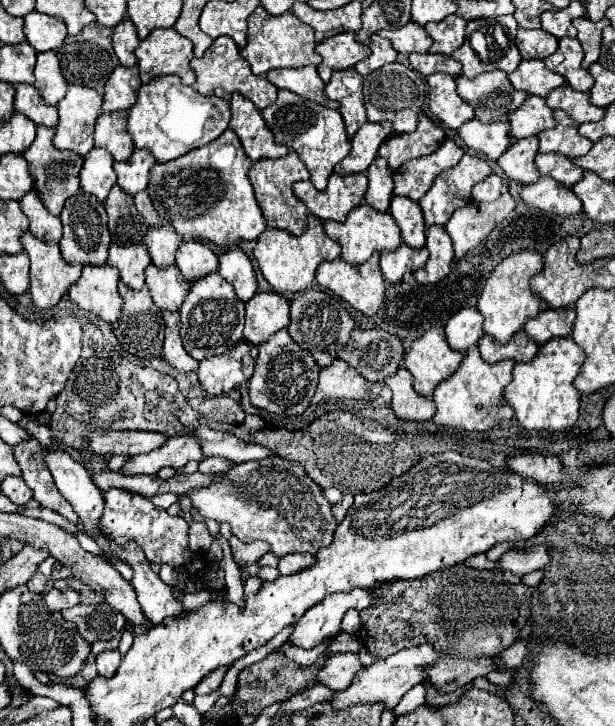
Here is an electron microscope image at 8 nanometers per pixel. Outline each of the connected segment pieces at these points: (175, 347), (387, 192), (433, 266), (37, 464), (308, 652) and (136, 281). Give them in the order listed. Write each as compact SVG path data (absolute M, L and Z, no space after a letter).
M163 313L163 319L165 319L165 345L163 345L163 357L169 361L171 367L179 369L179 371L197 371L197 365L199 361L193 359L185 349L183 349L183 343L181 343L181 337L179 337L179 313Z
M377 157L367 169L369 187L367 187L365 201L373 209L383 211L383 213L389 209L389 203L393 197L393 177L391 175L393 173L391 173L391 169L383 157Z
M431 225L427 229L427 249L431 253L429 261L425 263L425 267L421 267L421 269L415 271L415 279L419 283L423 283L423 285L439 283L451 271L453 245L451 245L451 237L447 235L445 227Z
M31 437L29 441L21 441L19 445L13 445L13 455L23 471L23 479L29 485L29 489L33 491L33 499L37 499L41 503L41 507L49 507L57 513L61 513L63 517L67 517L73 523L79 523L79 517L71 505L61 497L61 493L57 491L53 477L45 465L45 453L41 443Z
M325 643L313 647L313 649L289 649L289 645L281 647L281 651L287 655L287 657L293 657L293 661L297 661L299 665L311 665L313 661L317 661L321 649L325 649Z
M111 245L109 247L109 259L107 263L111 267L117 267L121 273L121 281L131 289L141 289L145 285L145 269L151 265L151 257L147 253L147 247L143 245Z

